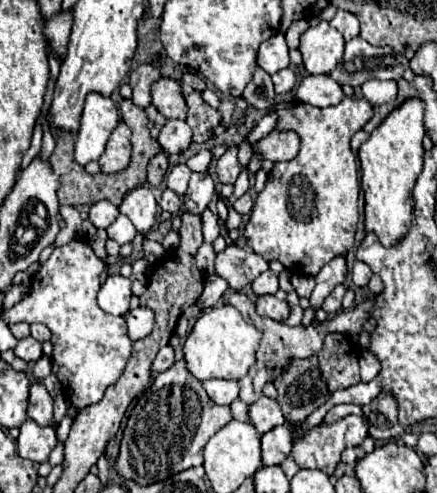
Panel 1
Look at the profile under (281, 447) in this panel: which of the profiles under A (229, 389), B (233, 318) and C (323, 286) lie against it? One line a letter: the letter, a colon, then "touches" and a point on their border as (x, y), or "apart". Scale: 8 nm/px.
A: apart
B: apart
C: apart

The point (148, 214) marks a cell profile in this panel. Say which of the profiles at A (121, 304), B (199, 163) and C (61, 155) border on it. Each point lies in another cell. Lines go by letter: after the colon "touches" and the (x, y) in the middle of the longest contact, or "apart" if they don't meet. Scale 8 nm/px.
A: apart
B: apart
C: touches (130, 190)

